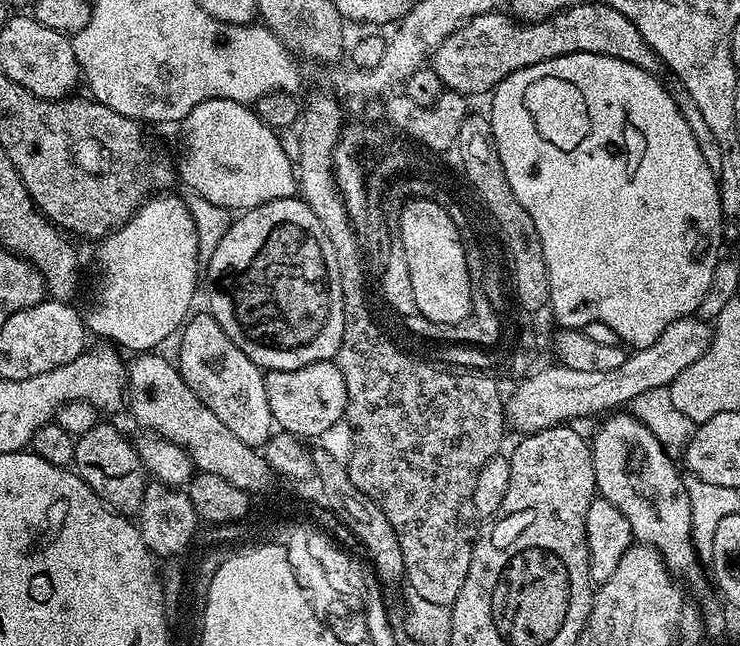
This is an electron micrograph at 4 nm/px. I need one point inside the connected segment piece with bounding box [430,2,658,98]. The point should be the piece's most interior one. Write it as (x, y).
(482, 53)

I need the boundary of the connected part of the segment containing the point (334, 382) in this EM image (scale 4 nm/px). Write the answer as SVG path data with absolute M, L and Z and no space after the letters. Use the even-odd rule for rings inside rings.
M319 360L298 370L265 371L264 381L266 398L270 401L270 414L277 429L301 438L318 438L322 430L345 419L348 399L339 363Z

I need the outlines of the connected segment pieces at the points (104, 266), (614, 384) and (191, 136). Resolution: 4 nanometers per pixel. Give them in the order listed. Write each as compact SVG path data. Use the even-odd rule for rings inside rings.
M172 195L149 197L127 223L105 237L99 245L100 278L92 306L85 315L85 325L91 333L100 335L97 337L117 344L121 349L134 350L136 354L153 351L172 334L174 336L191 313L196 288L198 292L200 263L194 218L190 215L187 201Z
M681 318L675 320L673 324L670 326L666 326L666 330L662 330L662 334L658 338L658 342L654 342L650 346L646 346L645 348L635 349L627 357L627 360L622 362L622 366L615 367L614 370L609 370L605 373L599 373L597 371L579 371L568 369L563 366L555 366L556 368L541 368L537 367L535 371L531 374L527 375L525 378L521 379L516 389L512 392L512 397L509 395L507 397L506 403L504 405L504 418L509 429L512 428L516 431L516 434L527 434L530 432L541 432L542 430L546 430L547 428L558 428L564 425L567 425L569 422L576 422L572 420L580 420L583 416L588 416L591 412L604 412L603 414L611 413L613 410L620 410L623 406L631 405L631 402L634 398L638 398L638 394L646 394L646 390L654 390L655 388L667 388L668 385L674 382L674 378L678 378L678 374L682 374L682 370L686 370L686 366L692 366L694 362L698 362L698 358L702 358L702 354L708 349L709 344L712 343L714 332L710 327L709 321L701 320L699 318Z
M222 98L198 102L198 106L186 114L182 128L184 145L180 148L180 160L178 156L178 180L189 188L187 191L191 195L201 196L206 202L229 210L257 208L271 200L287 200L297 195L298 177L293 157L290 152L288 156L283 142L276 137L279 135L266 127L249 105Z

